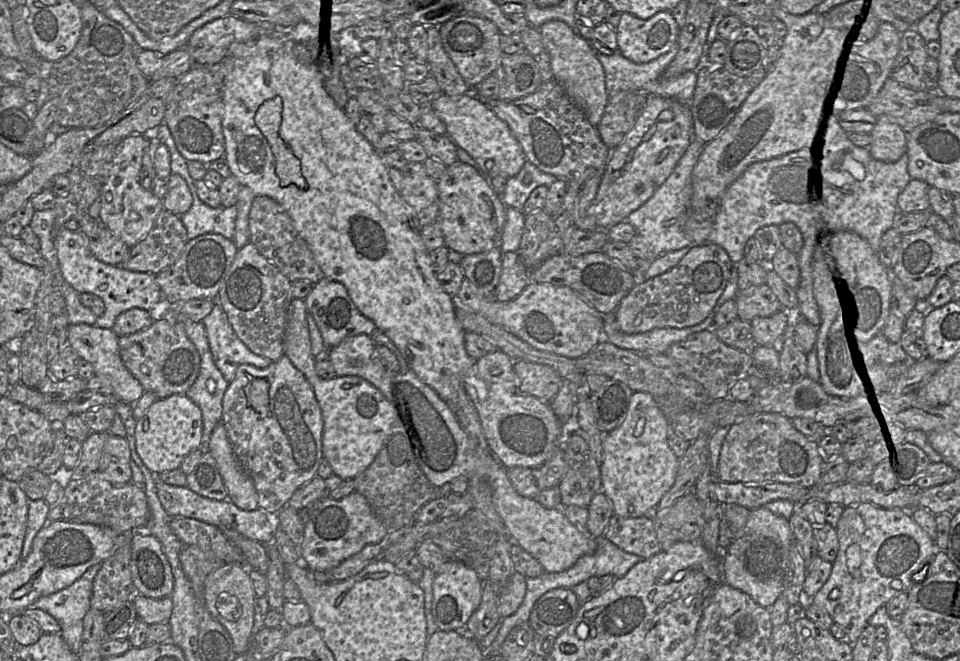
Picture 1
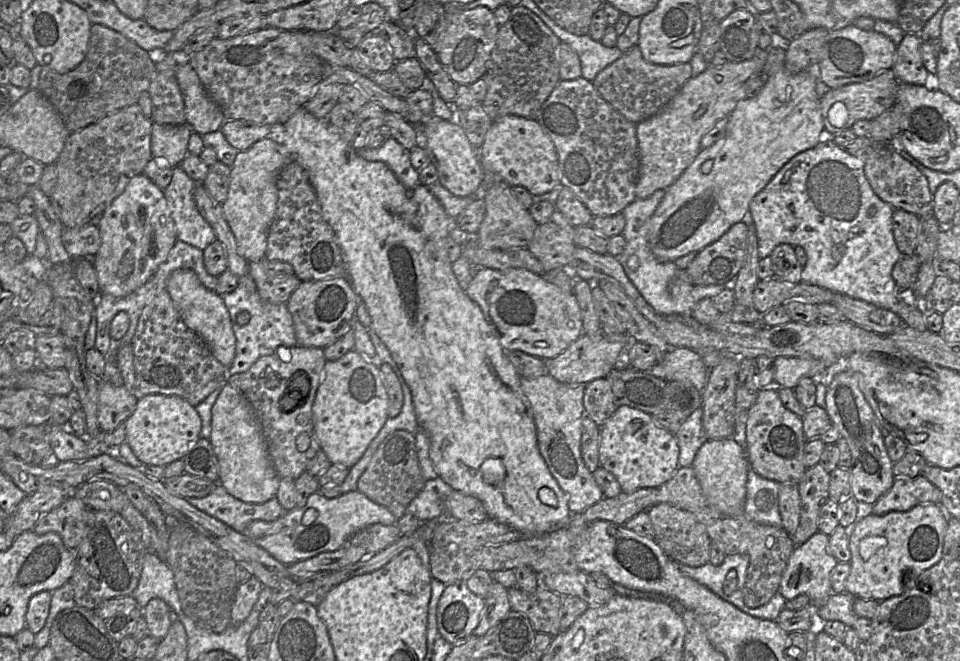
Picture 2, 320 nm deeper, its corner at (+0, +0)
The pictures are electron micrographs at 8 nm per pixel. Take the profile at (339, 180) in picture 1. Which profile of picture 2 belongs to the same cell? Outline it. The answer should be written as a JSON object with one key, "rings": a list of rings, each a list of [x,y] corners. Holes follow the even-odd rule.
{"rings":[[[305,107],[297,110],[285,123],[273,124],[270,127],[268,138],[283,146],[286,149],[286,154],[291,156],[291,159],[307,170],[309,174],[310,182],[321,205],[322,215],[333,229],[343,253],[347,269],[346,276],[355,293],[359,296],[360,302],[365,303],[376,334],[387,346],[410,388],[419,426],[425,430],[430,439],[430,458],[438,476],[454,490],[477,497],[483,503],[488,518],[516,528],[524,537],[540,536],[565,527],[572,515],[568,508],[568,496],[550,473],[539,451],[536,425],[530,402],[521,388],[521,375],[507,358],[505,349],[501,346],[494,329],[486,321],[480,306],[462,289],[453,272],[447,250],[447,239],[452,229],[453,219],[446,214],[443,206],[427,186],[420,184],[414,189],[407,189],[385,163],[362,158],[352,144],[345,141],[329,121],[316,118]],[[487,458],[500,458],[503,461],[506,476],[502,482],[490,484],[485,481],[481,465]],[[543,487],[550,488],[556,494],[557,506],[552,507],[541,502],[538,492]]]}

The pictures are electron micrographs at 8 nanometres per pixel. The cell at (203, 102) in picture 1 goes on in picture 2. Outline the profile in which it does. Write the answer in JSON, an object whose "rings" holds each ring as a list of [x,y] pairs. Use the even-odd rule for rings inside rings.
{"rings":[[[226,120],[220,130],[230,145],[241,152],[257,141],[268,138],[270,126],[243,120]]]}

